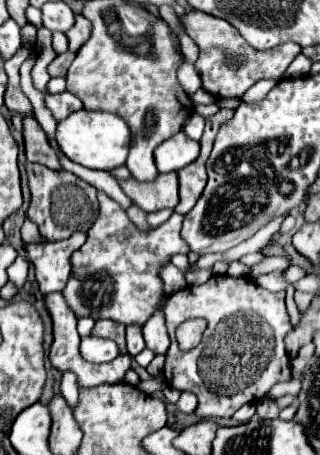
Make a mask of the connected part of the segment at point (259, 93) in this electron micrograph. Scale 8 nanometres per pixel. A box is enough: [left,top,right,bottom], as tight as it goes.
[243,80,277,102]

